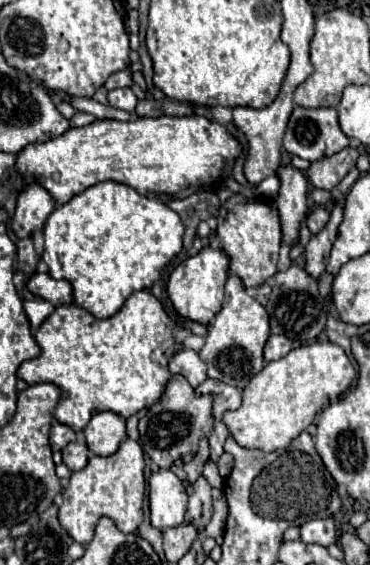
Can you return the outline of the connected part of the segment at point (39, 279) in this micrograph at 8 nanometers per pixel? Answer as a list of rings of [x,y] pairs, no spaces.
[[[34,273],[34,275],[28,279],[26,287],[28,287],[34,295],[50,301],[50,303],[56,305],[56,307],[58,307],[58,305],[72,303],[70,283],[64,281],[64,279],[62,279],[62,281],[56,281],[56,279],[52,279],[48,273]]]

